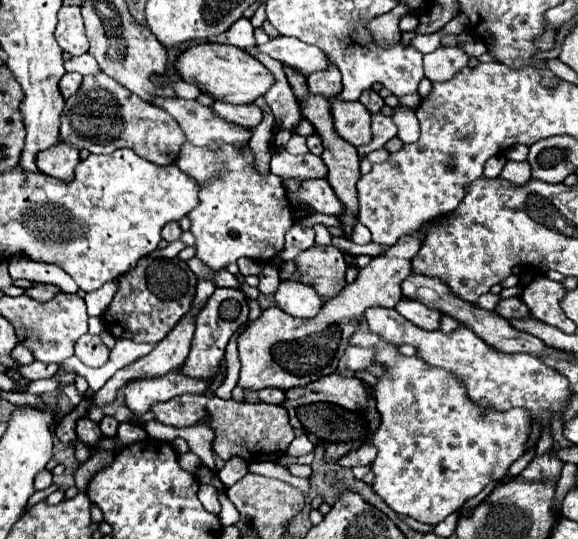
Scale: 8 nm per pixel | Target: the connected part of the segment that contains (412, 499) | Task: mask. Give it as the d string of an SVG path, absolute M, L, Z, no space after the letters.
M361 319L361 327L349 343L363 347L375 345L375 361L391 367L383 377L379 377L375 385L381 427L379 433L375 433L373 437L377 457L371 463L371 471L375 473L373 489L397 513L413 517L421 523L441 523L447 515L455 513L467 499L475 497L485 485L503 479L509 465L525 453L525 443L529 435L527 409L509 409L499 413L491 407L475 407L465 397L463 385L459 385L455 377L451 377L451 373L443 373L443 369L435 369L419 357L399 355L395 345L387 345L385 341L379 341L379 337L371 335L365 319Z

